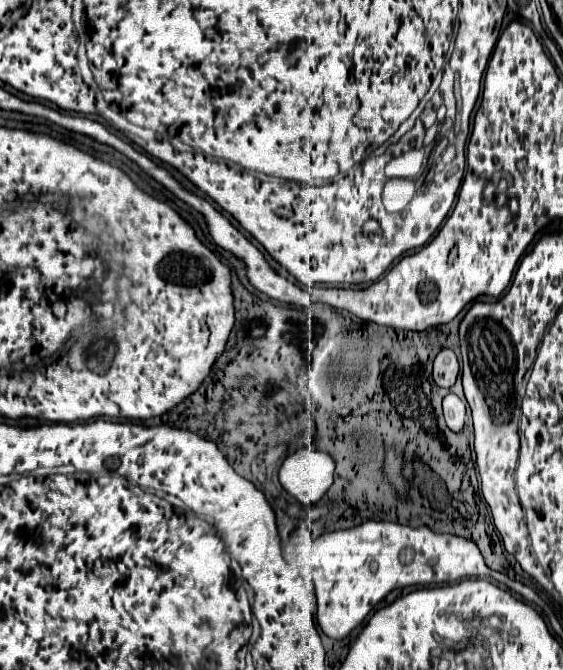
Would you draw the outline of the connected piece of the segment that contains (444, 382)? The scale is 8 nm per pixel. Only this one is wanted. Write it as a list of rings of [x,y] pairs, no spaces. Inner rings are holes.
[[[443,349],[437,357],[435,357],[435,365],[433,365],[433,379],[439,387],[453,387],[459,375],[459,361],[457,355],[451,349]]]

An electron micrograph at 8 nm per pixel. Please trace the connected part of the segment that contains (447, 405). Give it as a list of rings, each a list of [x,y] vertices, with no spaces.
[[[449,393],[443,399],[443,413],[445,413],[445,421],[451,427],[451,431],[459,433],[463,429],[463,425],[465,425],[465,413],[467,413],[465,403],[457,395]]]

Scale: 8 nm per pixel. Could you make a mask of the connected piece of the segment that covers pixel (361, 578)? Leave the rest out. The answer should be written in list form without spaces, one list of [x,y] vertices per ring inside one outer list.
[[[367,521],[359,527],[325,533],[311,543],[313,547],[313,581],[317,589],[317,621],[325,635],[345,639],[357,625],[363,623],[367,613],[393,589],[407,585],[437,585],[451,583],[463,577],[493,577],[505,583],[523,599],[535,603],[539,595],[503,573],[491,571],[479,547],[465,537],[433,533],[429,527],[411,529],[399,523]]]

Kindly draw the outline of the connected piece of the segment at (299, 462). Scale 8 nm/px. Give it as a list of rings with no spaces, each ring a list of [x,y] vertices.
[[[307,445],[303,449],[297,449],[295,453],[287,455],[285,461],[279,467],[279,481],[287,493],[291,493],[295,499],[299,499],[303,505],[315,505],[327,489],[333,485],[335,475],[335,461],[329,453],[317,451],[313,445]]]

